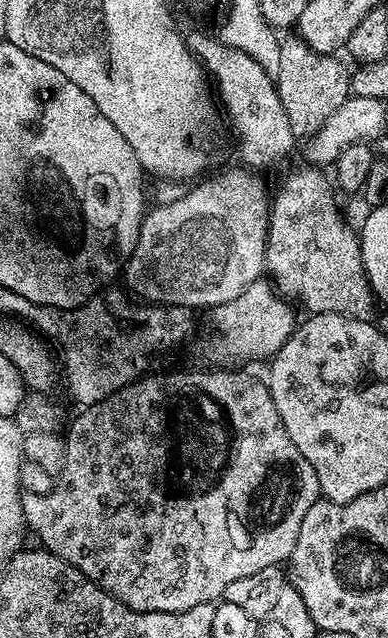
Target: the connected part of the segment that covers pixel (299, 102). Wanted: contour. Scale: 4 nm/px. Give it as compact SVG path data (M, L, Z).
M299 35L280 38L279 71L275 84L280 102L287 113L294 138L308 139L346 102L351 95L350 70L332 53L317 53Z

